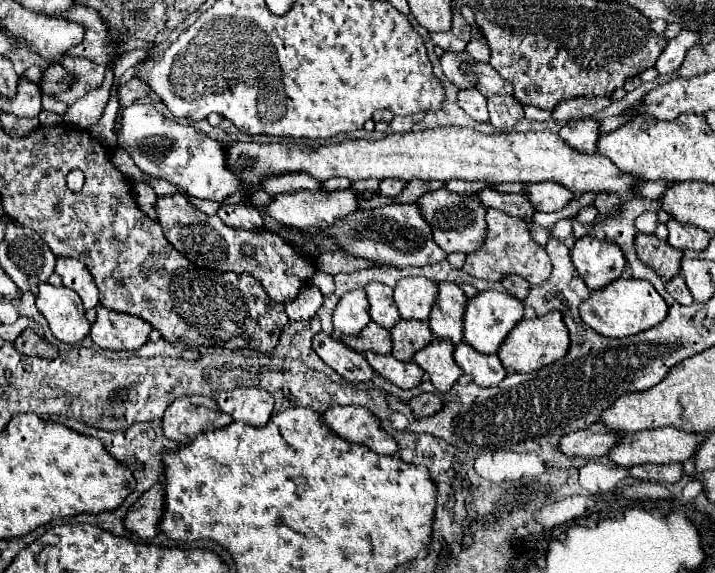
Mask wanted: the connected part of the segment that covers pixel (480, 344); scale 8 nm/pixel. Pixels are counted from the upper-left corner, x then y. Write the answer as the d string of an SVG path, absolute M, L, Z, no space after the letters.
M479 292L475 298L469 300L467 304L467 312L465 312L465 326L463 326L463 334L465 334L465 342L469 346L473 346L477 352L483 354L497 354L497 350L501 348L503 340L507 338L507 334L515 328L515 324L521 322L525 312L525 306L521 300L513 298L507 292Z

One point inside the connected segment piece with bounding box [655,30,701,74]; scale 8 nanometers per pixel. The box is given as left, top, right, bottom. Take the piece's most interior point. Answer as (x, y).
(670, 60)

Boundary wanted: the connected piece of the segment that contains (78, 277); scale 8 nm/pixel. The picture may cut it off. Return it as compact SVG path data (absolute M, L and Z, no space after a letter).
M57 258L55 272L61 274L63 284L67 288L75 290L81 296L83 306L87 310L89 308L95 308L99 304L99 290L93 284L93 276L89 276L89 270L79 260L73 260L73 258Z

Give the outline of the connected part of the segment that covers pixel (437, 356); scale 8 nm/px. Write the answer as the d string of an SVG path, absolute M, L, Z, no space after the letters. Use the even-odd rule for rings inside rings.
M433 338L429 348L423 348L413 356L413 362L417 362L429 374L433 386L443 394L449 392L455 380L463 374L463 370L453 360L453 352L455 346L451 340Z

